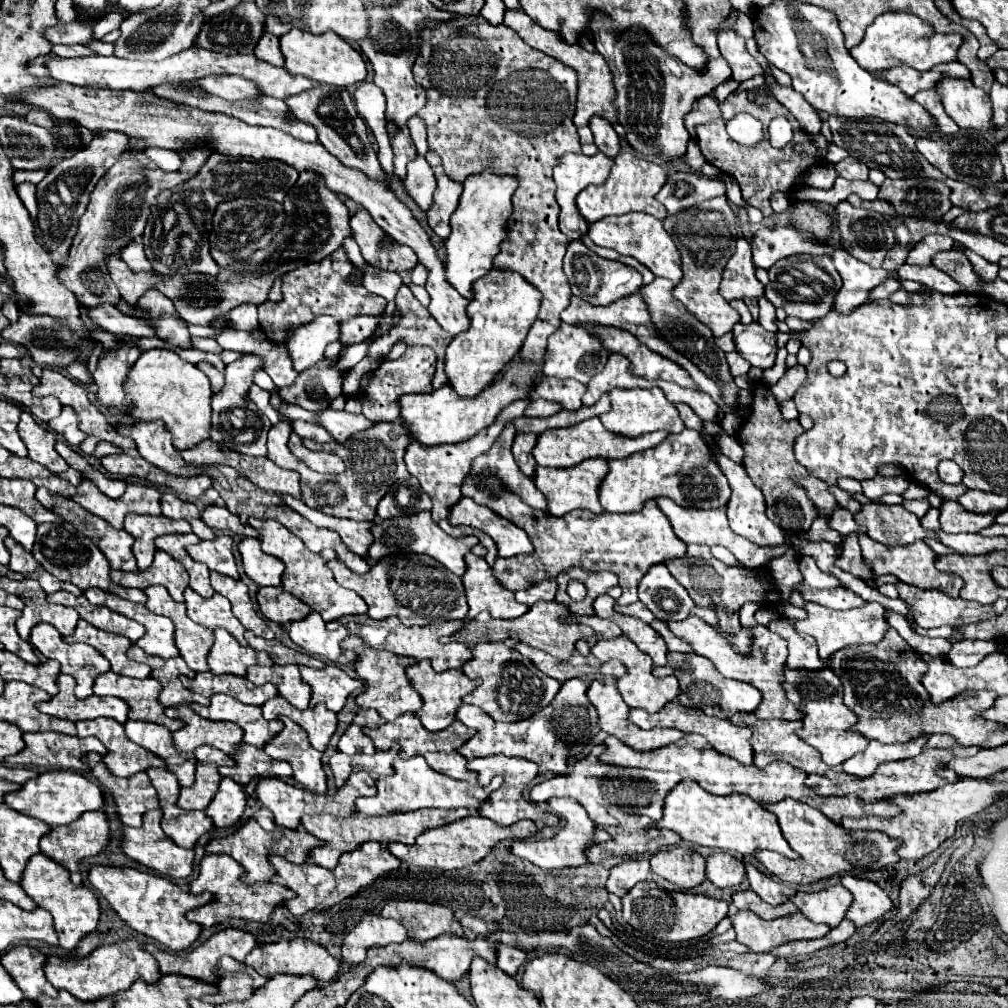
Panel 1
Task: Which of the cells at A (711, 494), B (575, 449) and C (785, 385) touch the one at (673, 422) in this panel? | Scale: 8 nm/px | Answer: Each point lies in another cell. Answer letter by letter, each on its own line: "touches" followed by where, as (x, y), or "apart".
A: touches (676, 433)
B: touches (626, 436)
C: apart

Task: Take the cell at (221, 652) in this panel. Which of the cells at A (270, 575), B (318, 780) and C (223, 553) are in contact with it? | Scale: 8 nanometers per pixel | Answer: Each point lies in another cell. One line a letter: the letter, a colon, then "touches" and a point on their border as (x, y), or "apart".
A: apart
B: apart
C: apart

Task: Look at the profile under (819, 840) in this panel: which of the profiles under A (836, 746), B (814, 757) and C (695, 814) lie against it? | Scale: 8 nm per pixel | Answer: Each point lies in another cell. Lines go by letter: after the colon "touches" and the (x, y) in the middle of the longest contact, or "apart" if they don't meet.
A: apart
B: apart
C: touches (780, 830)

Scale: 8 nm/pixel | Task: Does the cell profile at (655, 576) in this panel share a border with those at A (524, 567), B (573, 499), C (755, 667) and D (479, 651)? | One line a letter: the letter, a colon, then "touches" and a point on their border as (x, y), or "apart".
A: touches (643, 575)
B: apart
C: touches (678, 620)
D: apart

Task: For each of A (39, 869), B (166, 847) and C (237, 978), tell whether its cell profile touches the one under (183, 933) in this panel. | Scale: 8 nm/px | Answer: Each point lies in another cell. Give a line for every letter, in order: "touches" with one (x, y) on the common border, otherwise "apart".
A: touches (95, 892)
B: touches (160, 874)
C: apart

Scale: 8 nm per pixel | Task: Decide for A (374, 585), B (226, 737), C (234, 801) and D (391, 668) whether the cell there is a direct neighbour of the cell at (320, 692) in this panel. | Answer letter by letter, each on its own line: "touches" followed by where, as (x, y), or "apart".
A: apart
B: apart
C: apart
D: touches (362, 687)

